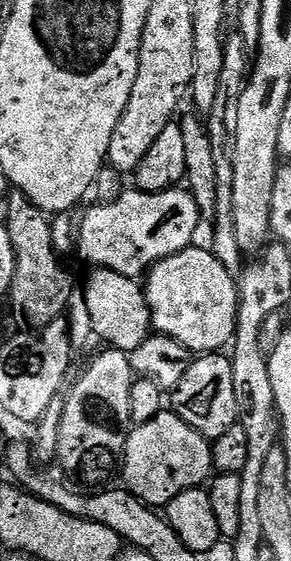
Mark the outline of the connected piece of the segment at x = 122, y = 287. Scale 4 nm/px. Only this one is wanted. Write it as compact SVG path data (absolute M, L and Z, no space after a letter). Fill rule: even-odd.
M93 267L91 271L84 284L82 303L90 310L93 333L99 339L101 336L108 348L126 353L138 350L154 332L150 306L141 281L105 268Z

